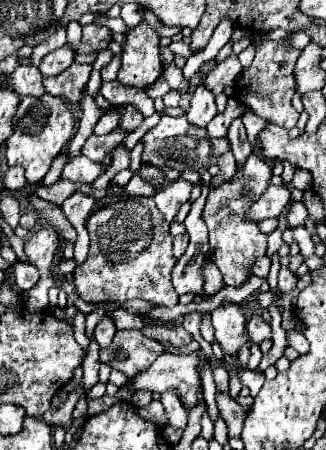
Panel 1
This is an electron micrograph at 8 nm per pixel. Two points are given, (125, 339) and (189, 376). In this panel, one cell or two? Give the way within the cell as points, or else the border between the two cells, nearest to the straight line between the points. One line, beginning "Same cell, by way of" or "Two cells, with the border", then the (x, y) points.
Two cells, with the border (131, 381), (140, 372), (148, 369), (149, 365), (152, 365), (153, 361), (158, 356), (164, 354), (165, 351)

